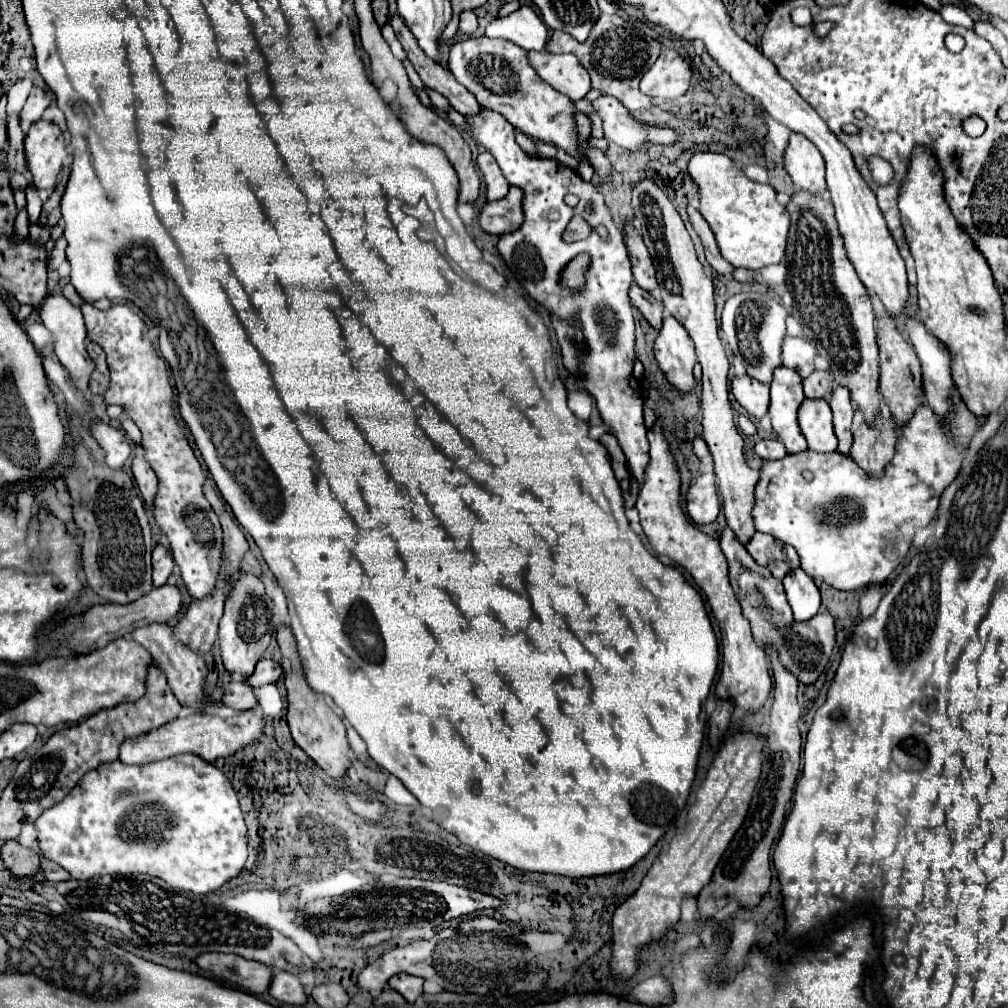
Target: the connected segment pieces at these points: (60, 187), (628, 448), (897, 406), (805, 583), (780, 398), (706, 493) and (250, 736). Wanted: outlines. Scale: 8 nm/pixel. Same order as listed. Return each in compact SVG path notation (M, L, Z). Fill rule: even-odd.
M62 167L62 173L60 173L60 179L58 179L58 185L56 185L54 193L50 195L48 201L44 201L44 207L42 207L42 215L38 219L38 225L52 229L54 225L60 223L60 219L62 219L60 217L60 199L62 199L64 189L66 189L68 173L70 173L70 169L68 167Z
M480 107L480 113L466 115L466 131L472 135L476 143L480 143L486 151L490 151L506 181L522 189L522 209L524 209L524 223L518 231L502 235L498 243L498 251L510 271L520 279L520 285L528 291L528 295L542 305L550 315L570 321L582 333L582 361L580 361L580 375L578 379L584 383L586 391L596 399L596 407L600 411L602 421L612 429L618 437L620 447L628 459L628 469L632 477L642 485L644 469L650 461L648 457L648 439L646 439L646 425L642 415L642 399L630 387L632 367L634 367L634 317L632 305L628 299L628 287L632 283L630 259L626 245L622 241L622 233L616 227L602 193L596 189L592 181L584 181L574 169L564 167L556 159L542 159L526 155L518 143L514 141L516 129L492 109ZM568 193L578 195L580 203L576 207L568 207L564 197ZM586 203L594 203L594 213L588 213ZM580 215L588 221L590 227L604 225L608 229L608 241L600 239L596 229L576 243L566 243L562 239L564 229L568 227L570 219ZM578 253L590 255L590 267L586 271L586 283L580 293L570 293L570 289L560 285L560 273L570 263L570 257Z
M884 311L882 315L876 317L876 343L880 349L880 391L884 395L886 405L890 407L890 413L894 415L896 423L902 427L904 421L908 421L916 407L922 403L918 393L922 389L922 371L920 371L920 361L910 347L908 339L896 329L894 319Z
M794 569L784 577L788 603L796 621L808 621L820 609L820 591L816 583L802 571Z
M778 367L770 385L768 415L772 419L774 433L786 445L788 453L808 449L808 443L798 427L798 409L804 399L806 395L802 393L802 379L798 377L798 373L786 367Z
M706 473L694 479L686 497L686 507L688 507L690 519L696 525L706 525L716 521L720 513L720 499L716 493L714 473Z
M252 709L226 719L216 715L200 715L200 713L190 717L180 717L164 727L158 727L146 733L140 739L126 739L120 747L120 761L128 765L140 765L140 763L150 763L156 759L180 755L180 753L196 753L206 761L216 761L220 757L230 757L236 751L260 741L264 733L264 725L266 725L266 719L256 715Z

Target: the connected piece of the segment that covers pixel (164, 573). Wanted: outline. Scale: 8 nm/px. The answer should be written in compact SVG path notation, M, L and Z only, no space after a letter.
M158 545L152 553L152 567L154 567L154 587L166 585L166 579L172 575L174 561L162 545Z

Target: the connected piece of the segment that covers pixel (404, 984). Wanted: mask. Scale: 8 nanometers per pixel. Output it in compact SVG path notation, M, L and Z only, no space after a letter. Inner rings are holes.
M394 975L388 985L396 989L408 1003L414 1003L422 995L422 979L414 975Z

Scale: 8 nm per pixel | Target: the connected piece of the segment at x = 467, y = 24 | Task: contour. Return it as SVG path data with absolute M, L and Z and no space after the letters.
M464 11L460 15L460 31L472 35L476 29L478 29L478 17L474 15L474 11Z

